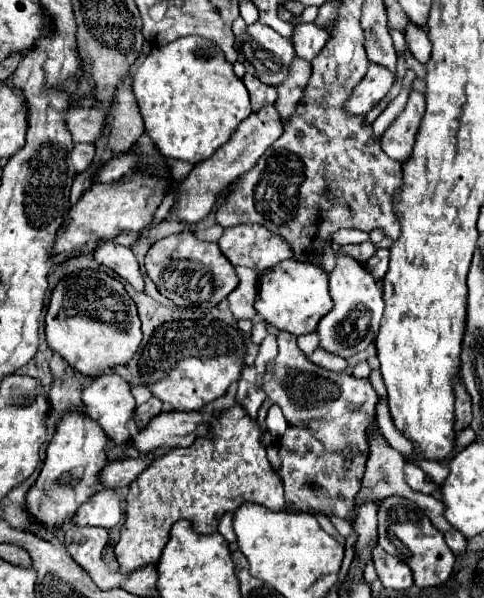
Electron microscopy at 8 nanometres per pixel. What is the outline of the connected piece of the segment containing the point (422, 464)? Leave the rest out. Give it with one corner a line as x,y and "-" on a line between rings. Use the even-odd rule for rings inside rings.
419,458
419,460
415,460
415,462
417,462
417,466
419,466
419,468
423,468
423,472
425,472
425,474
429,474
429,476
433,478
433,482
435,482
435,484
443,486
443,482
447,480
447,466
445,466
445,464
427,462
427,460
423,460
423,458

